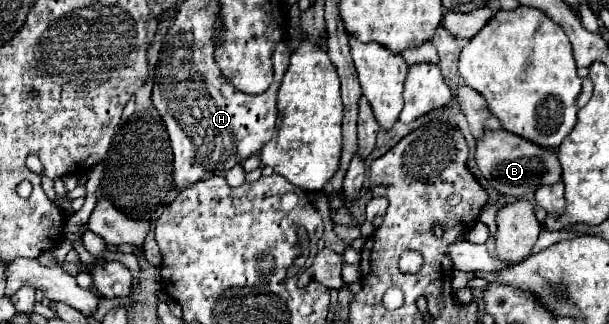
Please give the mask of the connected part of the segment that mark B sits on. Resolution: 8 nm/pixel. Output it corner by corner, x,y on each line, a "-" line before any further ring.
486,129
482,139
476,143
474,161
478,163
482,177
502,195
510,199
526,197
530,199
540,185
550,185
560,181
562,169
556,159
554,151
546,151
542,147
534,147
532,143
526,143
526,139
520,139
518,135
512,135
504,129
490,131

